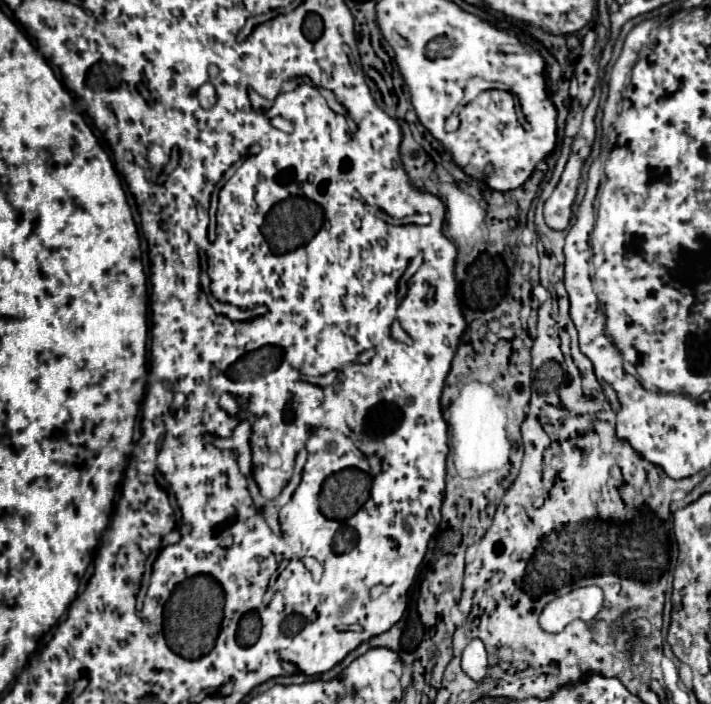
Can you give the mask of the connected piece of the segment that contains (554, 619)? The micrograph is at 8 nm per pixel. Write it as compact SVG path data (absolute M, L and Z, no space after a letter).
M597 586L577 588L551 604L547 604L539 616L539 624L549 633L561 632L568 623L576 619L593 624L603 608L603 592Z

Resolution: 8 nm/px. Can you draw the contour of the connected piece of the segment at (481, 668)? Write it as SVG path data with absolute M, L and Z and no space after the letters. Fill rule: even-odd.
M471 640L469 646L463 650L461 668L475 682L481 682L487 676L487 654L481 640Z

